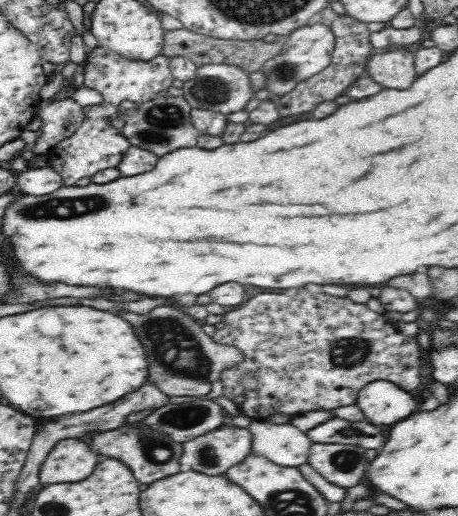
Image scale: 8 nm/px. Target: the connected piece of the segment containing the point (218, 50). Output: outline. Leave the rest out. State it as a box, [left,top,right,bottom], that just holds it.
[161,29,284,72]

